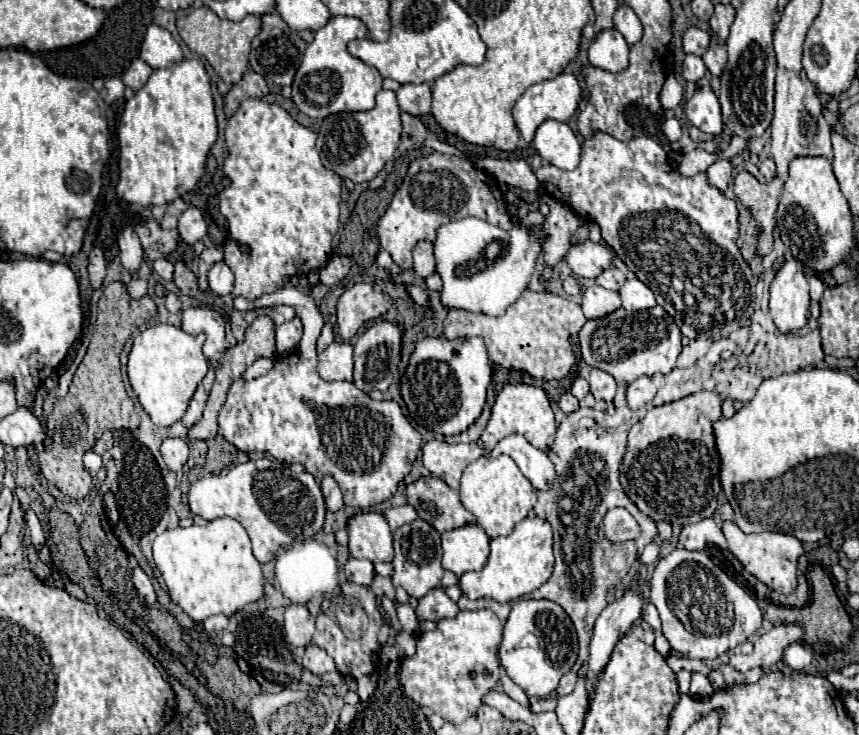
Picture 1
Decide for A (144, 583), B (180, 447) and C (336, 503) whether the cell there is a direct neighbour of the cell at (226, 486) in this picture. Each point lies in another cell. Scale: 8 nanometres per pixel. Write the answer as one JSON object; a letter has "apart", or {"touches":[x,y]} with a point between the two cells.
{"A":"apart","B":"apart","C":{"touches":[321,490]}}

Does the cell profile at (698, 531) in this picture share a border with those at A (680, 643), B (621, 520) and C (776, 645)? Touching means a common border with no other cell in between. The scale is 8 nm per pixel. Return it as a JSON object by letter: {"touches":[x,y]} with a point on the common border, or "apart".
{"A":{"touches":[690,549]},"B":"apart","C":"apart"}

